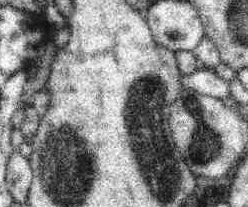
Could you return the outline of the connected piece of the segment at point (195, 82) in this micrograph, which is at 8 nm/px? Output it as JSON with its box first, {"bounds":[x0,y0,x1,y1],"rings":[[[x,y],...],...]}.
{"bounds":[181,68,230,100],"rings":[[[198,68],[188,75],[181,75],[182,89],[196,90],[213,98],[223,100],[230,96],[229,83],[225,82],[211,68]]]}

